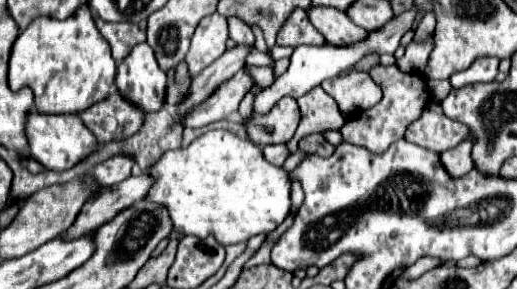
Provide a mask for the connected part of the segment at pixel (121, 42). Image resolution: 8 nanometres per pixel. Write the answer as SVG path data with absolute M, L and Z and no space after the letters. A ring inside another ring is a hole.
M95 18L99 32L107 38L113 50L113 58L119 62L123 60L129 50L145 40L145 32L139 30L137 24L131 22L103 22L101 18Z

